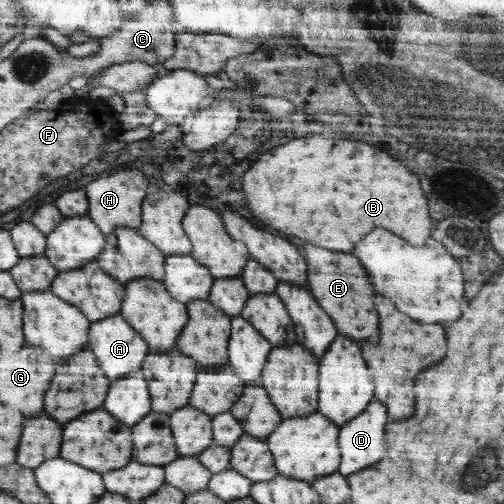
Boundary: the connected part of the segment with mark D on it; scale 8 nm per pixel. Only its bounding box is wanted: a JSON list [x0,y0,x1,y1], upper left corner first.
[339,401,388,476]

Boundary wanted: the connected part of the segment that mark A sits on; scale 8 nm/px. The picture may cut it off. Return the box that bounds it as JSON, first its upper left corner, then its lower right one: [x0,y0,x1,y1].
[89,314,150,382]

